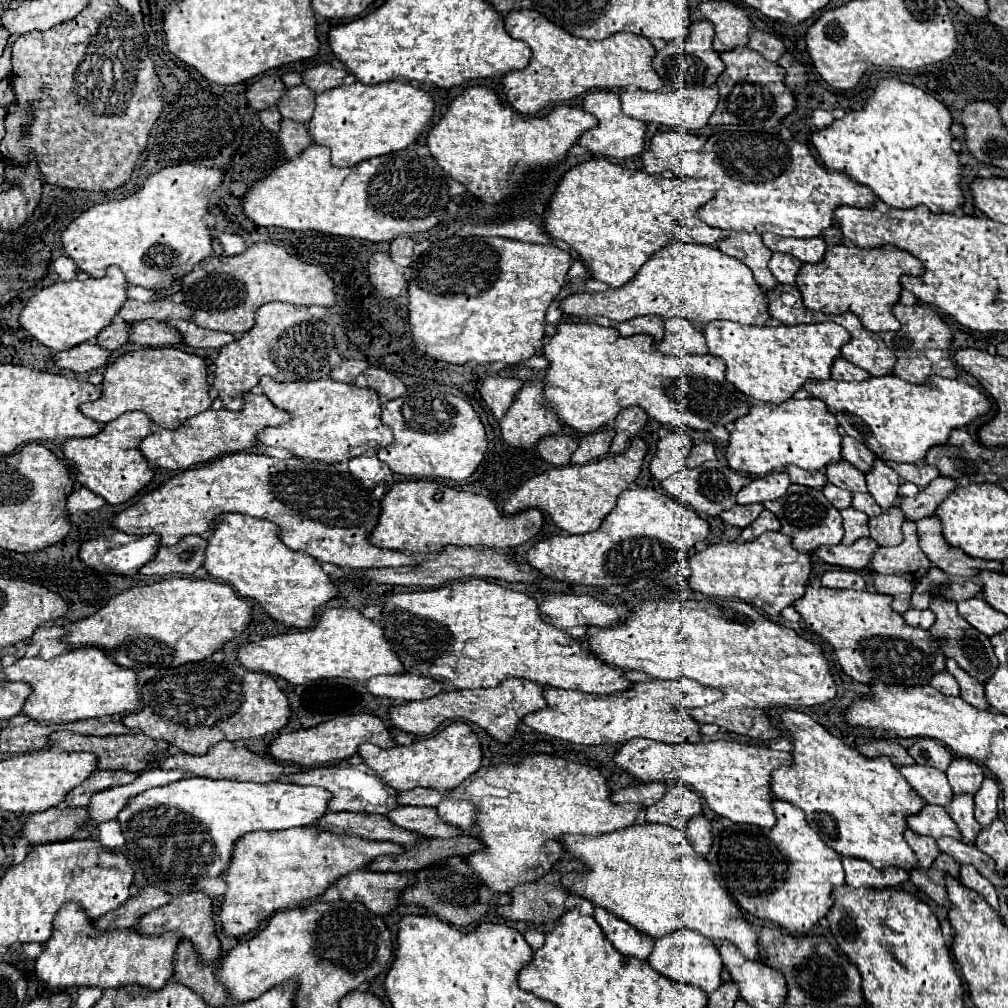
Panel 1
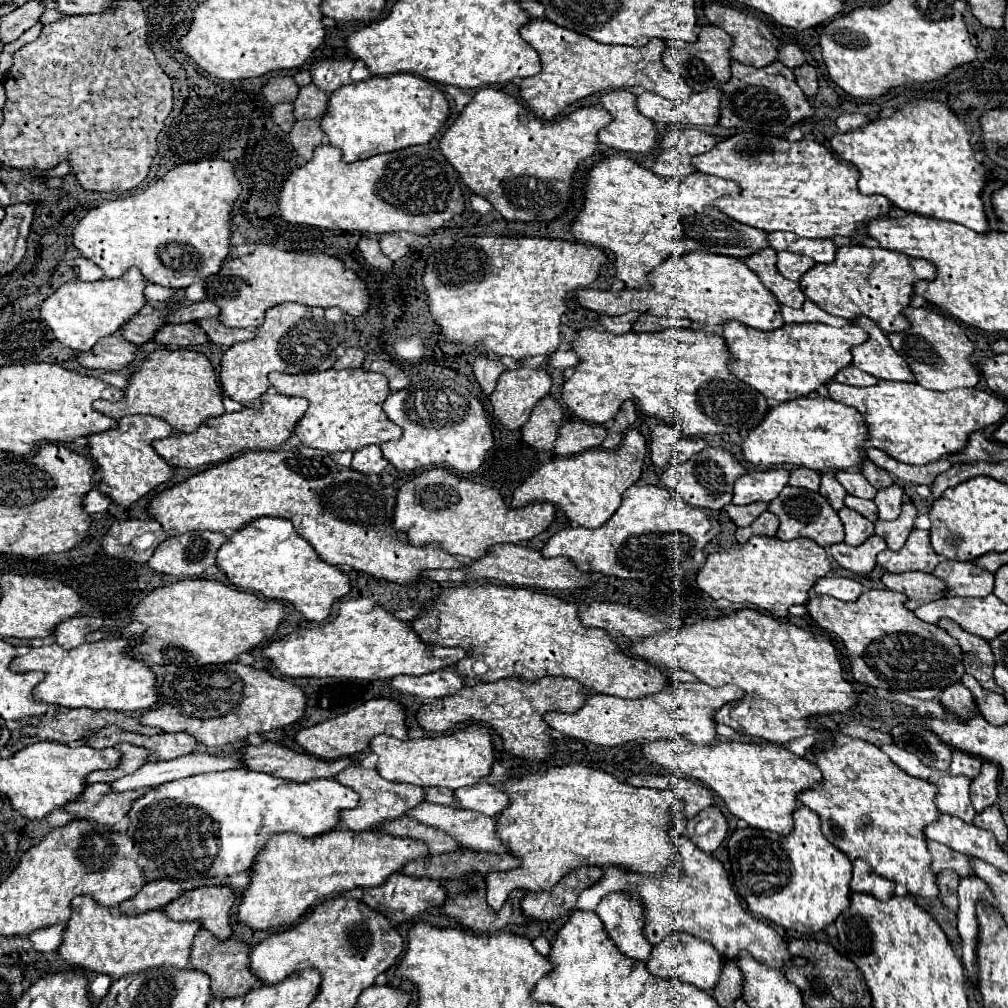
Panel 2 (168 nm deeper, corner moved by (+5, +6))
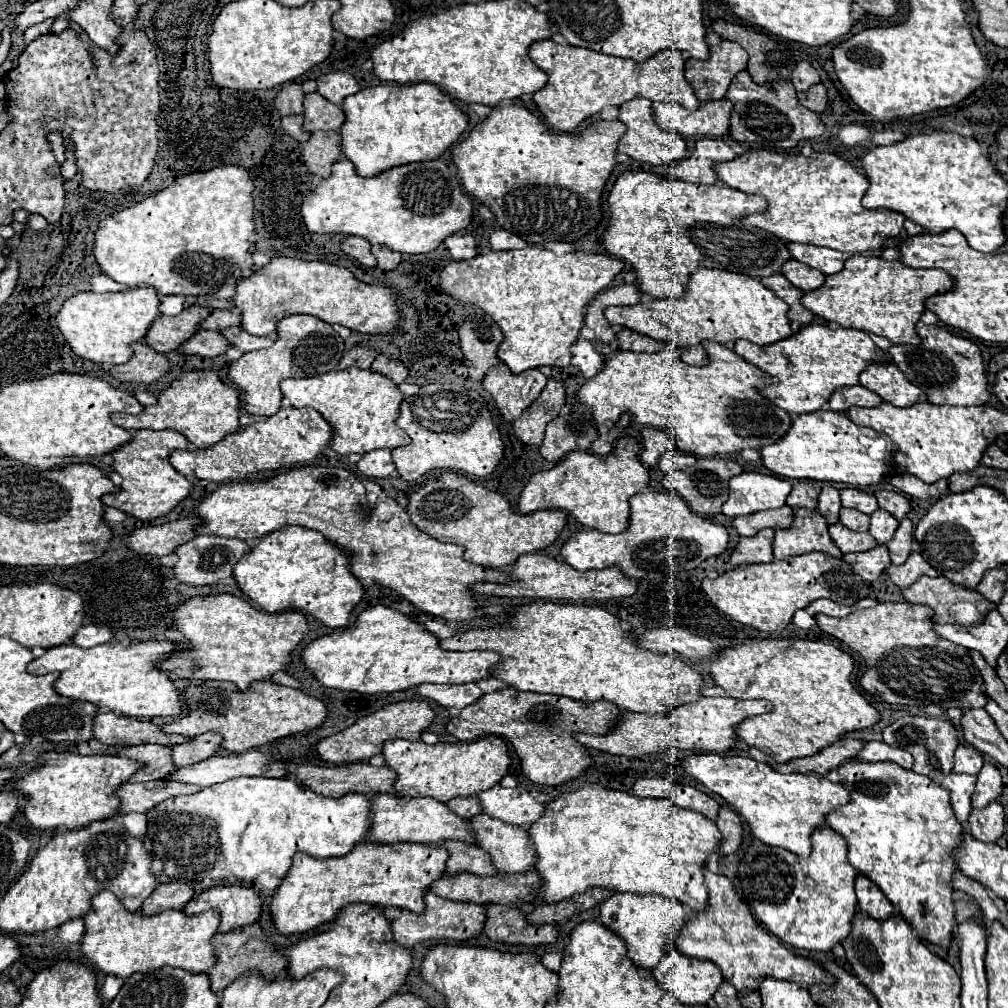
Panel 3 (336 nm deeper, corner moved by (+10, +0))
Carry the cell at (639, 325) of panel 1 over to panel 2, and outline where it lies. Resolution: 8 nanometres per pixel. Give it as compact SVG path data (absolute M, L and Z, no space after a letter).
M631 312L631 314L623 314L623 316L599 316L599 324L603 326L603 330L609 330L613 334L625 334L631 330L633 322L639 318L637 312Z

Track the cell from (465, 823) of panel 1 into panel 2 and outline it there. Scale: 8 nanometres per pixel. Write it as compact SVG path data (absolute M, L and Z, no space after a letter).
M489 782L459 788L455 790L455 794L457 794L457 800L461 802L461 808L483 812L487 816L499 816L503 808L507 808L509 804L507 792L501 792Z

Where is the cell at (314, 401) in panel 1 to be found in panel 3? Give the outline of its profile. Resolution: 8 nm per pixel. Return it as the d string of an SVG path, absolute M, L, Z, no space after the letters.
M360 368L326 372L302 380L284 380L280 382L280 390L292 406L310 406L322 414L322 418L332 426L332 442L328 442L328 446L336 454L366 454L378 448L392 450L410 442L408 434L394 424L404 396L394 382L378 372Z

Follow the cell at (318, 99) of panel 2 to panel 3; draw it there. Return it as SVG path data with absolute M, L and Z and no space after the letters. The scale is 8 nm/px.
M318 92L306 94L304 98L304 130L340 130L344 112L340 106L320 98Z

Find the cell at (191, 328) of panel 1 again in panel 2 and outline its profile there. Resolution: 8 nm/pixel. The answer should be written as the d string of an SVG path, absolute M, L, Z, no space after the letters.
M209 318L209 320L199 320L197 322L209 336L209 340L213 344L221 344L221 346L233 346L237 342L245 342L245 340L253 340L255 332L253 330L241 330L241 328L227 328L223 326L217 318Z

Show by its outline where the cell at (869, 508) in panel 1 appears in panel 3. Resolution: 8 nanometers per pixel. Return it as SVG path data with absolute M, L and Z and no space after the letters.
M842 508L840 510L840 522L844 526L848 526L850 530L856 530L856 532L866 532L868 526L870 526L870 516L860 512L860 510L848 510L848 508Z

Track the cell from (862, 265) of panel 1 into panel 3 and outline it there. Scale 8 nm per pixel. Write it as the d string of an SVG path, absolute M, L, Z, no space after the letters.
M856 254L844 262L844 270L840 270L840 274L826 276L820 288L804 292L802 304L812 314L828 322L838 322L842 328L858 328L878 334L888 338L892 344L920 344L914 326L924 312L924 300L950 288L952 278L944 270L914 269L898 260L888 262L878 256Z

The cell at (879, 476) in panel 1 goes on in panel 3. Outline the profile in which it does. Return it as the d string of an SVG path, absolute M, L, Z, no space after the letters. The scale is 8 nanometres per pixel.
M878 508L876 512L870 514L870 530L868 532L878 540L878 544L886 544L892 538L892 534L896 532L898 524L900 522L896 518L892 518L892 514Z

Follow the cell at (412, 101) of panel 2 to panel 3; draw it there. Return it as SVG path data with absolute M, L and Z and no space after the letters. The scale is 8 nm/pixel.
M378 84L364 88L342 102L342 110L346 114L344 126L340 128L342 136L342 154L354 164L356 174L360 176L374 176L392 166L400 166L406 162L422 162L438 158L444 150L448 150L458 136L468 126L468 116L450 100L434 84Z

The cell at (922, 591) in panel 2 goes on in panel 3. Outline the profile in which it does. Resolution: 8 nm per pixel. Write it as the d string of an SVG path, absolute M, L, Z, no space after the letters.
M944 576L918 578L912 586L902 590L902 596L906 602L930 606L934 610L932 622L940 622L940 624L948 622L948 612L958 602L972 602L972 604L978 602L976 608L980 612L982 612L982 608L984 608L984 612L990 608L996 608L994 604L986 604L978 592L956 586L956 584L948 582L948 578L944 578Z

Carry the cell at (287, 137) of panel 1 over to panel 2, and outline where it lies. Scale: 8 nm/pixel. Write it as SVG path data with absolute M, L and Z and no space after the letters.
M301 120L293 126L289 140L301 158L311 160L313 150L325 142L325 132L317 120Z

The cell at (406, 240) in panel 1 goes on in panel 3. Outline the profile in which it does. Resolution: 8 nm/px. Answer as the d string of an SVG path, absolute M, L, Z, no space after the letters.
M372 246L372 254L376 256L378 268L382 270L394 270L402 260L402 254L396 250L388 250L388 246Z

